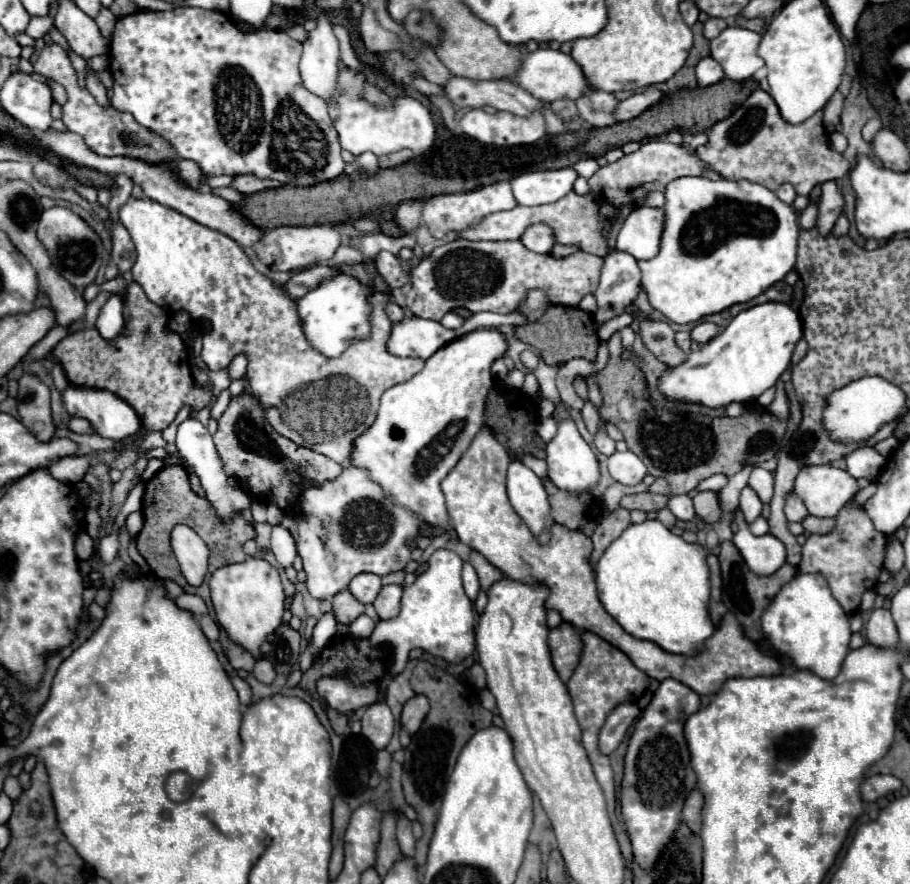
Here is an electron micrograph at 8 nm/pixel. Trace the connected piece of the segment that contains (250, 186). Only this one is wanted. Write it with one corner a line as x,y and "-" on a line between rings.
237,176
233,182
233,188
243,192
243,194
255,194
255,192
265,192
271,188
279,188
279,180
263,180
257,176

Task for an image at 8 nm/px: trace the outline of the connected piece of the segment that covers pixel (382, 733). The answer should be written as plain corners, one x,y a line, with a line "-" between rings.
375,702
367,706
363,718
363,736
371,740
371,744
381,750
389,744
391,734
393,734
393,714
385,702

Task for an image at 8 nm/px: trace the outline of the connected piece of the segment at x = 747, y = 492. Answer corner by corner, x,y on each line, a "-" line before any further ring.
745,486
745,488
743,488
743,492
741,492
741,504
739,504
739,506
741,506
747,522
753,522
755,518
761,516
761,506
763,506
763,504
761,504
757,492
755,492
751,486

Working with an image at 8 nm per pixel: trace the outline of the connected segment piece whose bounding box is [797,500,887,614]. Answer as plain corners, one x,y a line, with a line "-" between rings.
849,500
835,516
837,526
829,534
811,534
803,544
803,558
797,566
799,572
821,572
829,580
833,596
839,600
847,614
855,612
861,604
861,594
877,586
877,578
883,568
883,558
887,552
887,536
873,528
871,518
863,506
855,506

